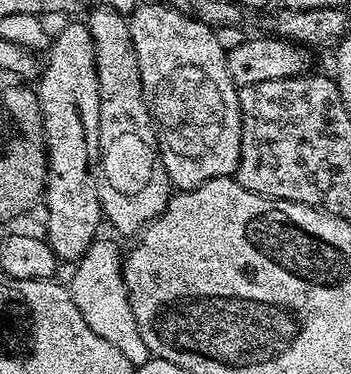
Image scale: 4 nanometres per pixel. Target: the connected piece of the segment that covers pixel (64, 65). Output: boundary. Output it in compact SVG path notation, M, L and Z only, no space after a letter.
M71 21L67 28L60 33L59 36L54 36L50 42L49 50L46 52L47 67L42 68L41 78L38 80L37 94L39 99L40 111L43 114L44 121L44 141L47 144L47 183L45 192L45 207L47 205L47 232L45 238L47 244L53 249L53 253L61 261L77 261L84 253L91 248L97 236L100 234L99 223L104 222L103 210L101 209L101 201L99 200L99 177L97 174L97 164L99 162L99 70L95 64L95 46L93 45L93 37L89 33L86 22Z

